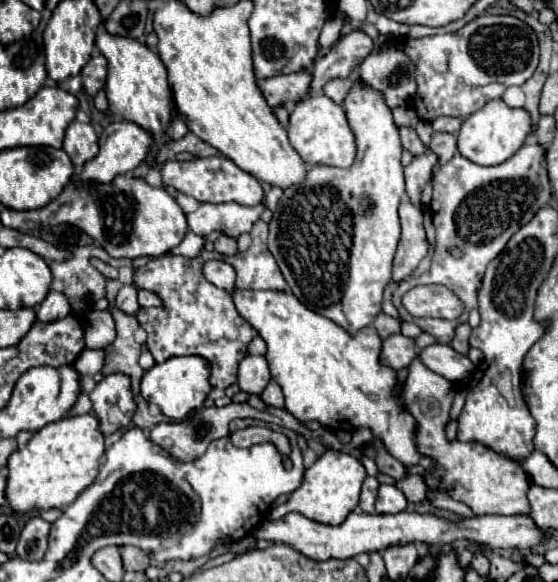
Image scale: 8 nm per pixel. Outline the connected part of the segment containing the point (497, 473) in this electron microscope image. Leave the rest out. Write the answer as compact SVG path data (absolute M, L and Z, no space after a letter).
M416 357L410 363L410 373L404 383L402 397L406 409L418 421L418 451L438 463L438 467L426 477L430 489L446 487L452 499L466 503L476 515L524 515L530 511L526 499L530 481L518 463L494 453L484 445L446 439L446 423L450 419L454 401L454 389L448 379L430 371L422 359Z

